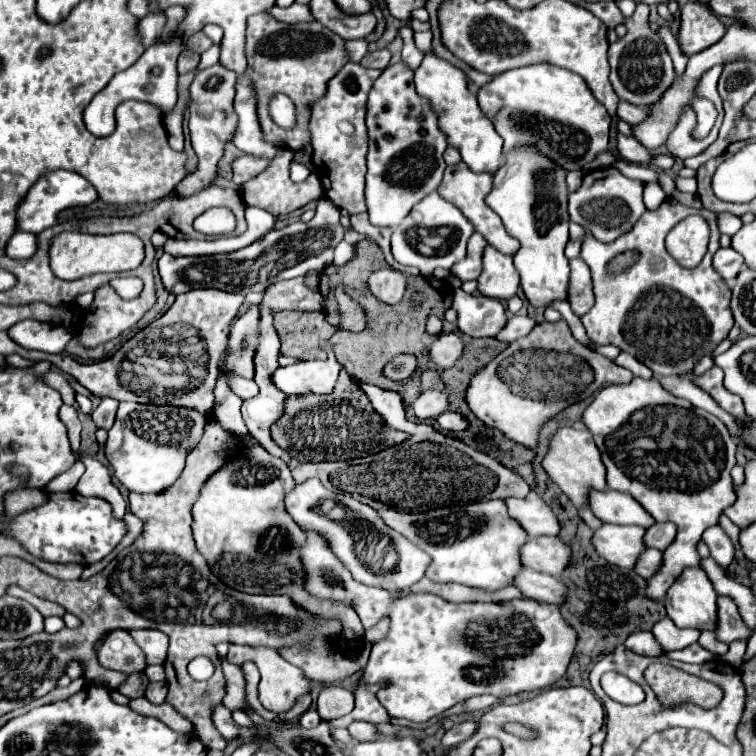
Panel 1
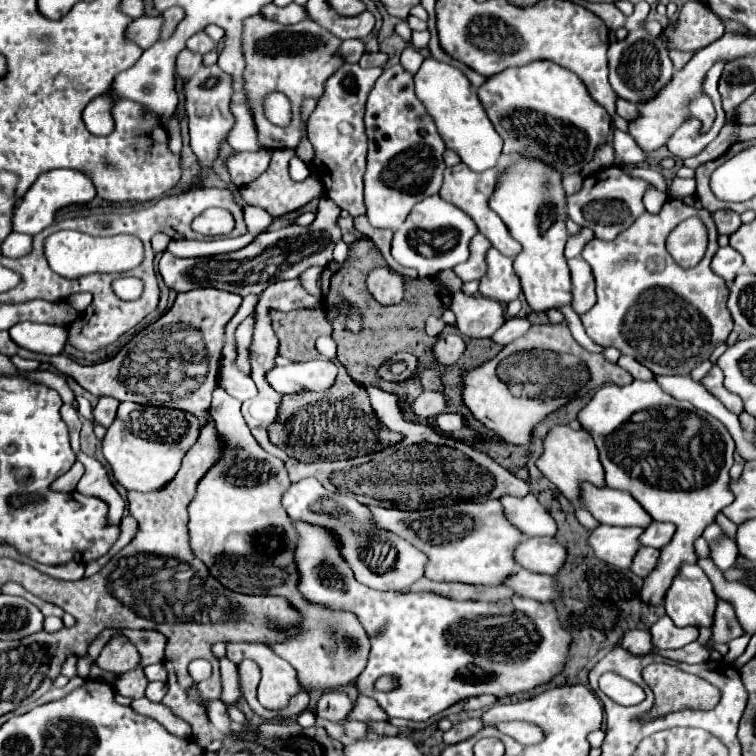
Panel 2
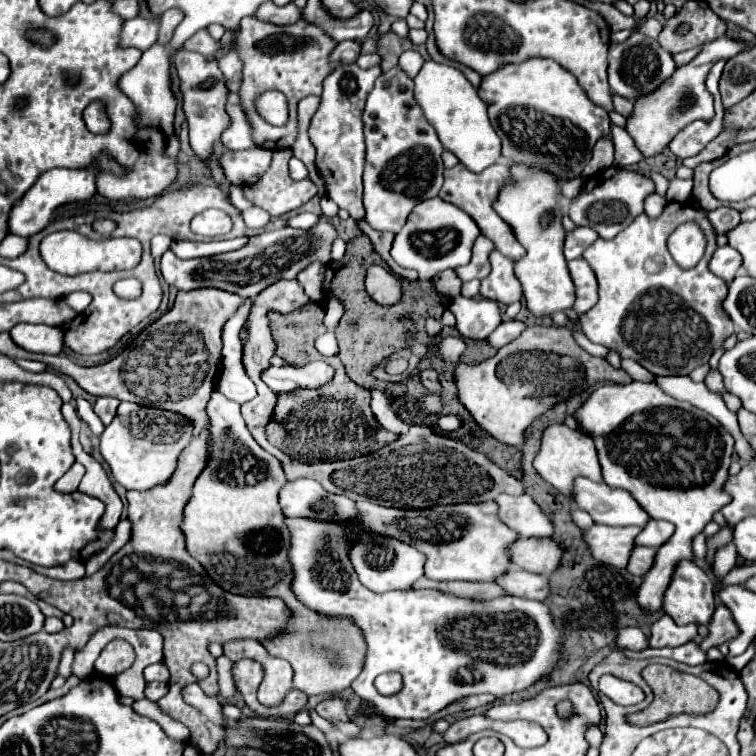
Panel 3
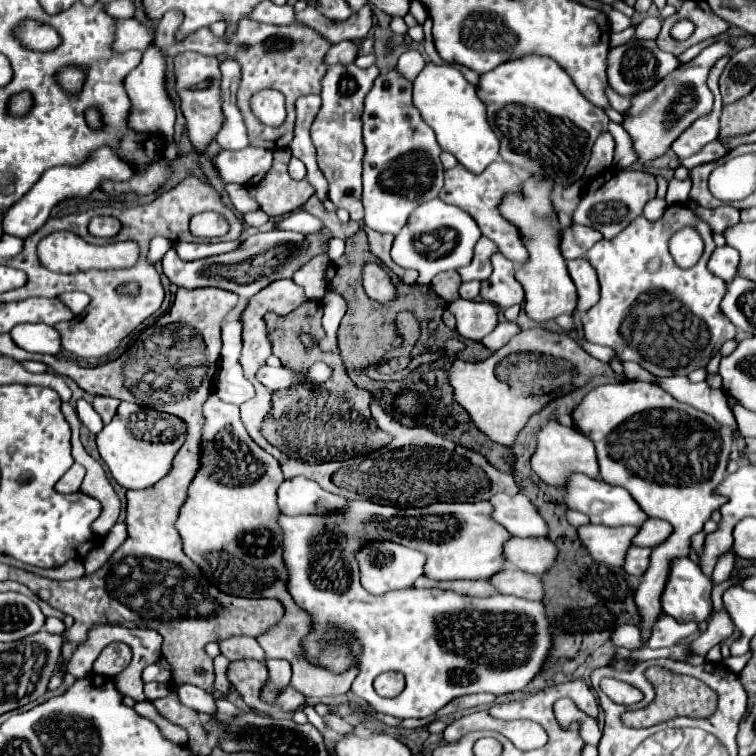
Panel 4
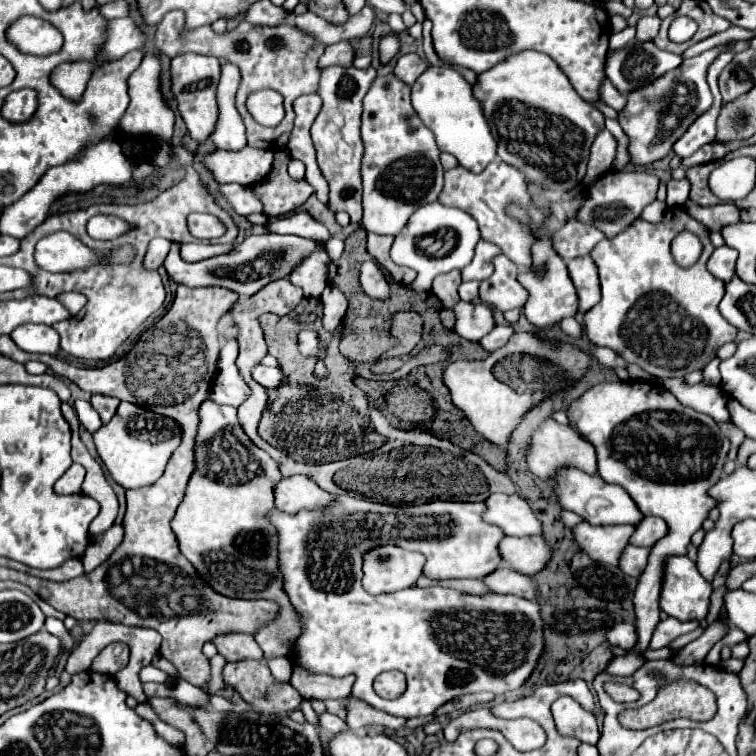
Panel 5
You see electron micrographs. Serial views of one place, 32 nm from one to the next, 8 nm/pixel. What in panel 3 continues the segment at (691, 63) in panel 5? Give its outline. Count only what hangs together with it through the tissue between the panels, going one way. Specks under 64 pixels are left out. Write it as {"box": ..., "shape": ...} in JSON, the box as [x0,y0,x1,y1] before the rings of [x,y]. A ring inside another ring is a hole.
{"box":[626,36,748,158],"shape":[[[722,36],[714,42],[708,42],[692,62],[676,68],[676,72],[668,80],[664,80],[654,92],[644,94],[644,96],[634,100],[634,110],[626,120],[626,132],[632,136],[636,148],[642,152],[644,158],[656,156],[664,148],[668,148],[672,138],[684,126],[688,126],[692,120],[712,118],[714,106],[712,106],[712,96],[710,96],[710,92],[706,90],[706,84],[704,84],[706,74],[720,58],[728,60],[728,58],[736,56],[738,52],[742,52],[746,48],[748,46],[734,42],[732,38],[726,38],[726,36]]]}

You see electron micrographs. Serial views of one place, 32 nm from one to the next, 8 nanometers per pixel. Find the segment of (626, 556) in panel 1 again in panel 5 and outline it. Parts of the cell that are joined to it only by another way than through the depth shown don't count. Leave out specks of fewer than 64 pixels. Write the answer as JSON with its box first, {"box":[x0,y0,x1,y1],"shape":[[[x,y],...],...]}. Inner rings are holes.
{"box":[570,522,632,566],"shape":[[[580,522],[572,526],[570,532],[578,548],[592,560],[616,566],[620,558],[620,548],[628,544],[628,536],[632,534],[632,526],[628,524],[590,526],[588,522]]]}

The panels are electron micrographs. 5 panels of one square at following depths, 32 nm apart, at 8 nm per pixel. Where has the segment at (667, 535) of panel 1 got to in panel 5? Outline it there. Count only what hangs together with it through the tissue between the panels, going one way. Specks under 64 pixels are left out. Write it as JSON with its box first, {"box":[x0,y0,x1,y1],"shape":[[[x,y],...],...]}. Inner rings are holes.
{"box":[630,516,668,546],"shape":[[[646,516],[634,526],[634,534],[630,536],[630,544],[636,546],[654,546],[656,540],[660,540],[668,532],[668,526],[662,518]]]}

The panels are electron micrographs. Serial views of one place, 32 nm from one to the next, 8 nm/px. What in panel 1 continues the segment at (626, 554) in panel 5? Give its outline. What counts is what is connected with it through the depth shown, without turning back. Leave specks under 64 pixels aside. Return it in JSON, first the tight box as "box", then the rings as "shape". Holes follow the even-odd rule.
{"box":[634,548,662,578],"shape":[[[644,548],[644,552],[638,556],[636,560],[636,566],[634,566],[634,572],[642,578],[648,578],[656,572],[656,568],[660,566],[660,560],[662,560],[662,552],[656,550],[656,548]]]}

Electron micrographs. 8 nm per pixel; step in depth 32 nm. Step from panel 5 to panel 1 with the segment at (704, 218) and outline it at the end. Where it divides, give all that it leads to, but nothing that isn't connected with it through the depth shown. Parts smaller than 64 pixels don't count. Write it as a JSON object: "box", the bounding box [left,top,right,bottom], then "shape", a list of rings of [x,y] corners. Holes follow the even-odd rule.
{"box":[716,212,742,234],"shape":[[[720,212],[716,220],[718,220],[718,228],[722,234],[734,234],[734,232],[738,232],[738,228],[742,227],[741,218],[732,216],[730,212]]]}

